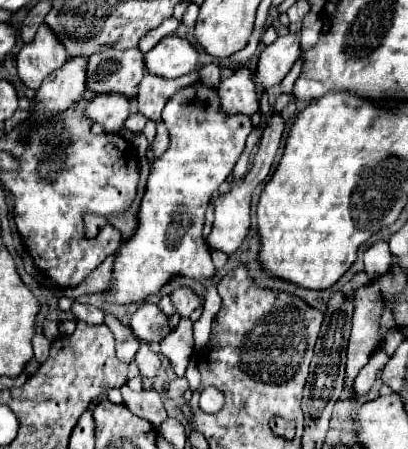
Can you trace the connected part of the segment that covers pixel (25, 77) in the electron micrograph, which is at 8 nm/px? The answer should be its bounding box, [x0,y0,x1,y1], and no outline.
[17,23,69,89]

